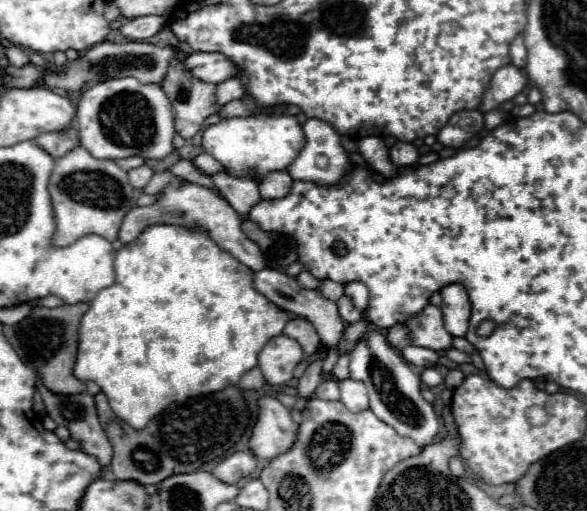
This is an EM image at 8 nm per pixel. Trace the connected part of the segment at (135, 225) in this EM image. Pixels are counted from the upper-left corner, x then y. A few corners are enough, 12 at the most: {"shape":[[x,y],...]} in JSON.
{"shape":[[169,183],[153,205],[133,209],[119,239],[143,227],[201,225],[249,269],[269,267],[241,231],[235,209],[215,191]]}

